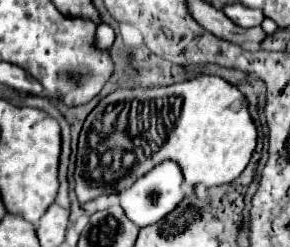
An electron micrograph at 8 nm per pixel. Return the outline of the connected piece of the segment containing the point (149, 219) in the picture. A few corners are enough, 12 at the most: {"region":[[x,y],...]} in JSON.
{"region":[[163,161],[119,191],[125,215],[147,227],[183,199],[183,173]]}

